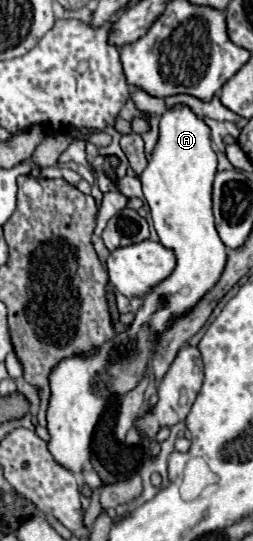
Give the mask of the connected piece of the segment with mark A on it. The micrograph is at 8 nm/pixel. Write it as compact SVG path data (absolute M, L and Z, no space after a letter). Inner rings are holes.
M186 104L168 108L160 118L160 136L148 160L148 166L140 174L142 192L150 206L150 216L160 242L174 250L176 268L168 280L160 282L138 310L136 320L126 332L100 346L94 356L74 356L62 360L50 374L52 398L48 406L48 450L56 462L64 464L72 472L80 472L90 460L90 442L96 422L100 420L108 390L112 394L124 394L136 386L136 380L144 374L152 358L156 336L168 328L172 316L188 312L200 296L204 296L212 284L220 278L226 264L226 246L222 244L212 216L212 180L216 174L216 152L212 150L210 128L198 118ZM108 384L108 390L106 390Z

